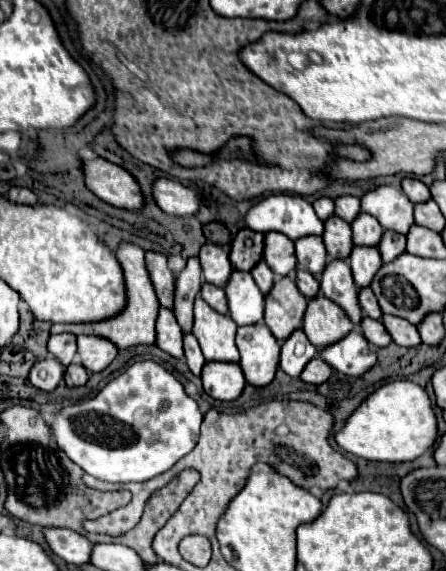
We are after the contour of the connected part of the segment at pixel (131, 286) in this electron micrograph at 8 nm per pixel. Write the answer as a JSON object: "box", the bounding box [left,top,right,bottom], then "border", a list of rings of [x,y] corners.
{"box":[51,241,159,349],"border":[[[121,241],[117,251],[115,251],[115,257],[117,257],[117,261],[121,263],[121,269],[123,269],[123,279],[125,279],[125,289],[127,289],[125,291],[125,297],[127,297],[125,309],[121,313],[117,313],[117,317],[109,317],[109,321],[95,321],[95,323],[81,323],[81,325],[77,325],[77,323],[73,323],[73,325],[55,323],[51,327],[51,333],[63,333],[63,331],[69,331],[69,333],[75,333],[75,335],[95,333],[95,335],[111,339],[119,349],[125,349],[125,347],[131,347],[131,345],[155,343],[155,317],[157,317],[159,301],[157,301],[153,285],[149,281],[143,253],[145,251],[139,245],[129,243],[129,241]]]}

